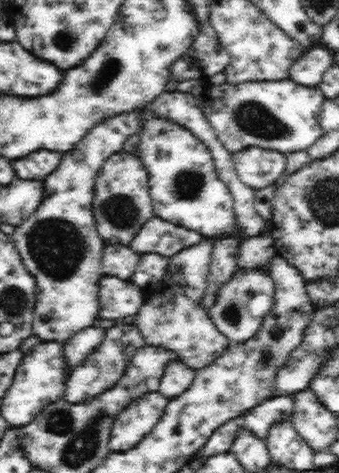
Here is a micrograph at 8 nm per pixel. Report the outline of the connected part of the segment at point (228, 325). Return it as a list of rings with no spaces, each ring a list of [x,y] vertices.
[[[252,267],[251,270],[238,268],[215,292],[215,302],[209,308],[209,314],[219,332],[231,343],[241,343],[249,340],[259,332],[263,318],[269,314],[275,302],[274,282],[263,267]]]

